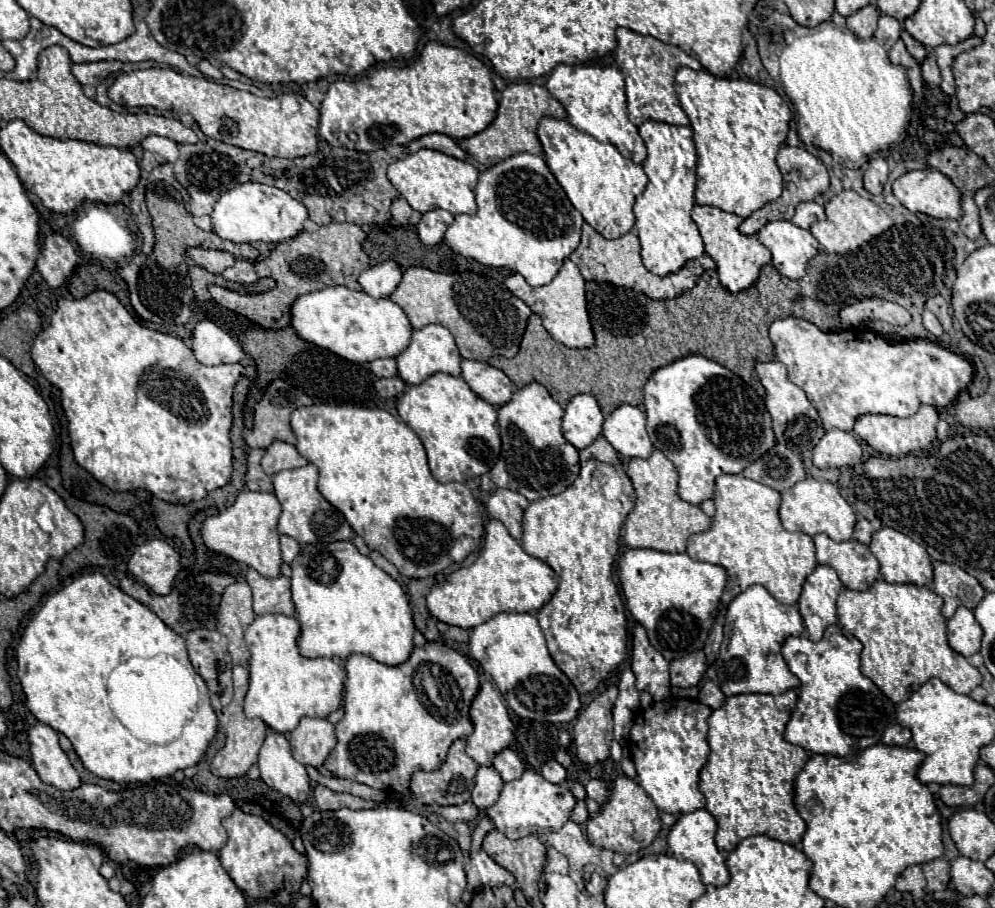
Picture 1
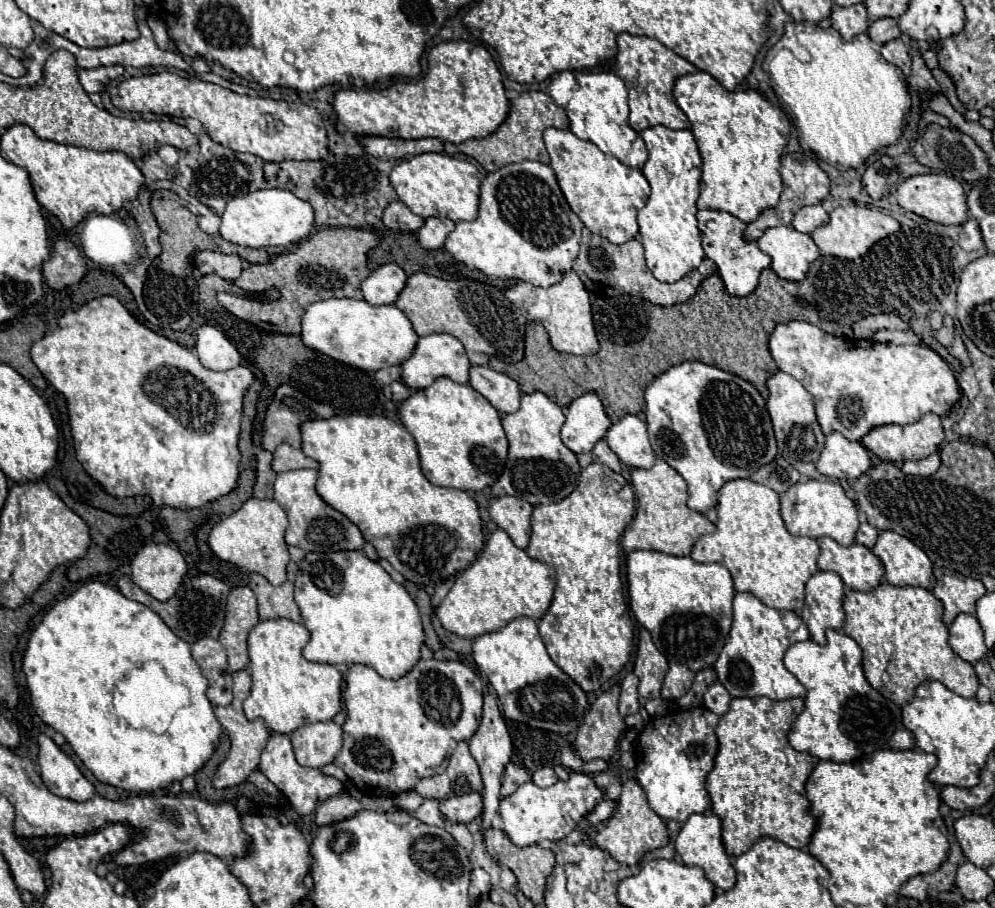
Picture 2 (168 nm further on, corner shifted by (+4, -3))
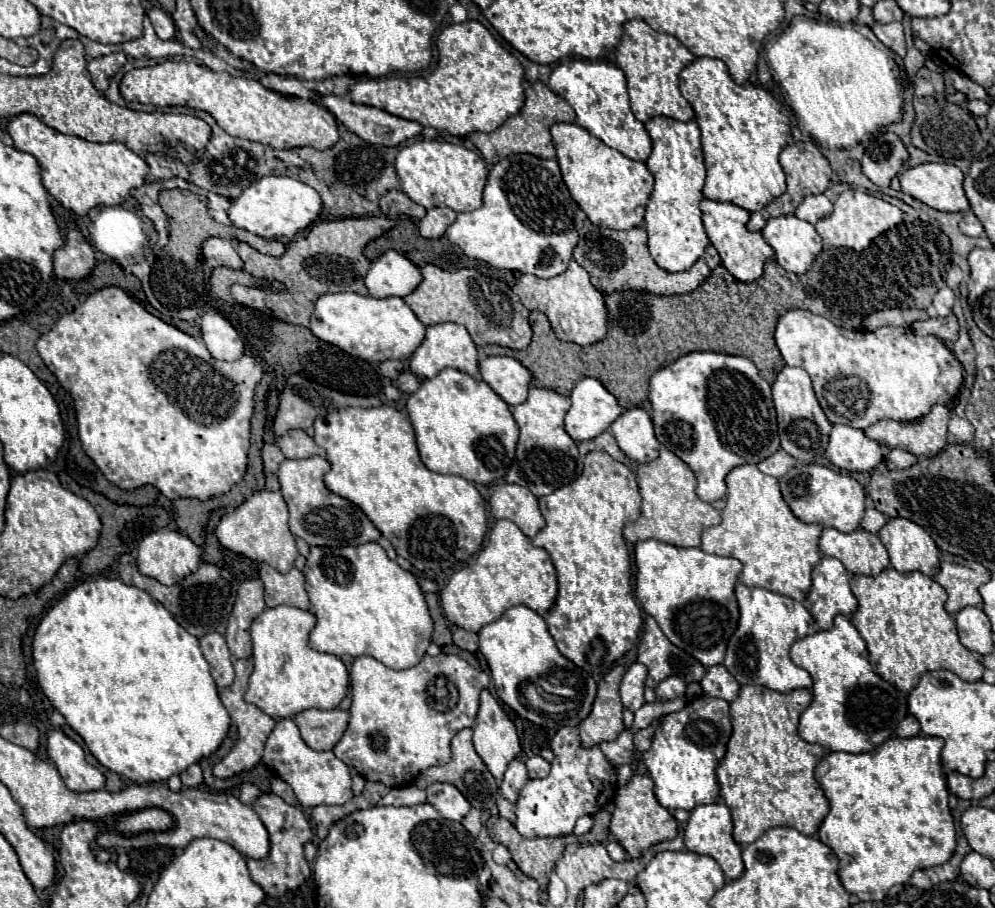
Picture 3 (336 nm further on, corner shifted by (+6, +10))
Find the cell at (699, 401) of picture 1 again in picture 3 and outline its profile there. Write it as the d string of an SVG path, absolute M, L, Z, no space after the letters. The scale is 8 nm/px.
M718 352L684 354L650 378L650 404L658 442L686 462L696 474L696 494L702 502L714 502L726 496L724 478L732 468L740 464L758 464L780 448L770 384L760 378L756 366L748 358Z

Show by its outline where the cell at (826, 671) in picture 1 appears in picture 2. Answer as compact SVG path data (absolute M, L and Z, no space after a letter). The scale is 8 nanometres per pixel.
M830 629L828 643L818 645L812 639L794 643L786 651L786 669L806 687L806 707L790 729L790 745L818 759L834 763L852 763L888 747L890 735L902 727L900 707L876 691L862 671L860 645L842 631Z

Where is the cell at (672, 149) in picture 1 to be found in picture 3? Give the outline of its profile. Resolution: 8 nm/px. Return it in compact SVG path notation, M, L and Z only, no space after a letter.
M654 116L646 124L652 138L652 154L646 160L648 170L654 176L654 190L646 204L644 228L648 232L648 248L654 262L668 272L688 270L710 244L704 226L702 212L698 208L702 196L702 186L706 178L700 130L694 120L678 122L666 116Z

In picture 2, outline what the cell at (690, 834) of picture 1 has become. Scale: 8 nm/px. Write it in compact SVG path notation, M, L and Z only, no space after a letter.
M704 813L704 815L690 815L688 821L682 825L680 833L678 833L678 839L676 839L676 853L682 857L682 861L686 865L696 865L700 869L706 871L708 879L724 889L724 891L730 891L734 885L736 885L736 871L732 867L732 861L730 857L726 855L724 851L724 843L722 843L722 821L718 815L714 813Z

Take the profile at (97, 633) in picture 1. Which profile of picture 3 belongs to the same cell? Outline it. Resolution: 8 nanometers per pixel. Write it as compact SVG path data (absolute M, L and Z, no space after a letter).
M118 578L86 580L86 582L78 584L76 588L72 588L70 592L66 592L40 620L34 640L32 640L32 658L34 658L36 678L38 678L42 692L46 694L50 704L66 718L68 726L82 736L82 740L86 742L86 746L94 754L94 758L108 770L112 770L120 776L126 776L128 780L132 780L136 784L162 782L162 780L168 780L172 774L180 774L190 764L198 762L204 756L210 756L220 746L220 742L224 740L224 736L230 728L230 716L218 698L216 684L210 676L210 666L200 652L198 640L192 634L188 634L160 602L156 602L156 600L152 602L152 598L144 590L140 590L136 586L128 586Z

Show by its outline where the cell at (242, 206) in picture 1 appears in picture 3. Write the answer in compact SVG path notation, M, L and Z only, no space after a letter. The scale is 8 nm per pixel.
M266 176L242 190L242 194L236 200L232 200L228 218L236 228L248 230L262 238L276 238L298 234L318 218L320 210L322 202L314 188L290 176Z

